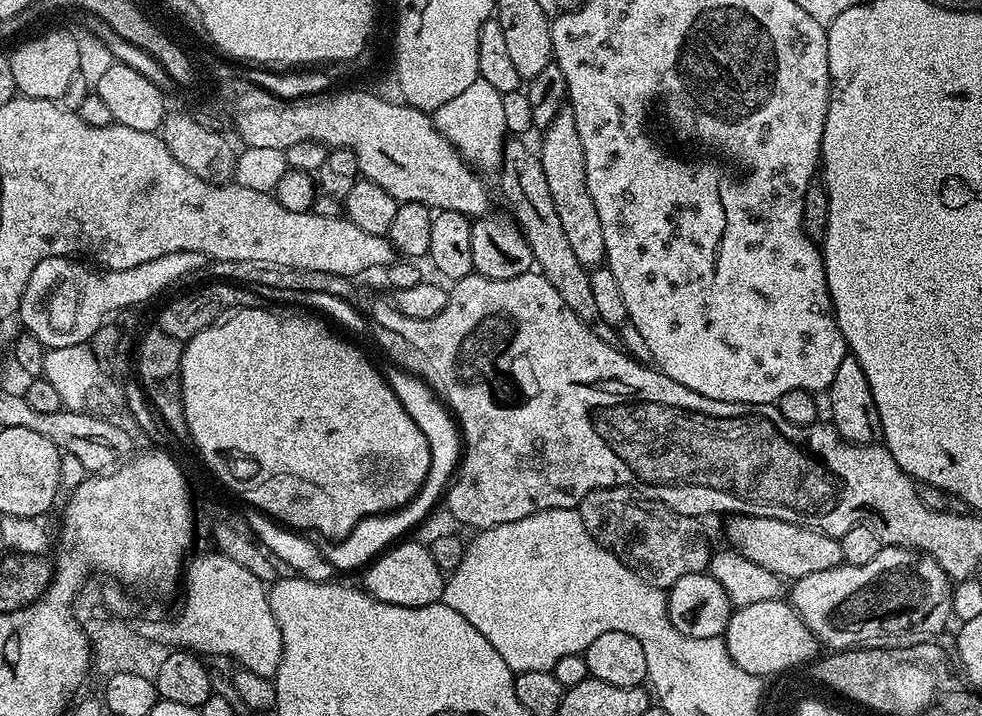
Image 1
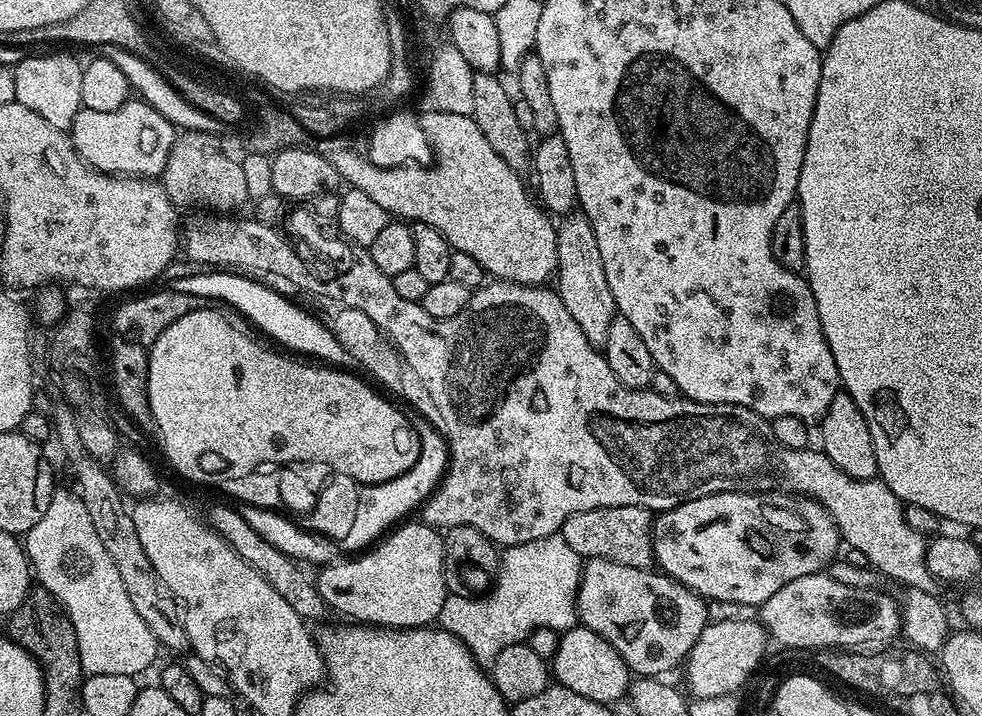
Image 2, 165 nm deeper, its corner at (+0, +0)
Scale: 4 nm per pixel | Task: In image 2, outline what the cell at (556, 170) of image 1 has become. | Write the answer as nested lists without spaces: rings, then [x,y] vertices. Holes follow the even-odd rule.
[[[569,214],[559,221],[556,230],[555,291],[560,293],[562,306],[570,310],[574,322],[578,322],[582,334],[590,343],[602,346],[610,322],[617,316],[614,294],[606,282],[606,270],[602,270],[602,254],[598,250],[598,238],[583,214]]]

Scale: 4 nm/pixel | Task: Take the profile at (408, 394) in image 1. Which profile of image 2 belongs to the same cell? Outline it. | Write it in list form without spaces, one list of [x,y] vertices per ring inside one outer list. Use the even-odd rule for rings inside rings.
[[[423,416],[411,417],[412,426],[419,436],[418,462],[398,478],[388,482],[369,484],[359,489],[356,511],[350,531],[340,542],[341,549],[348,554],[365,551],[377,543],[392,527],[403,521],[414,508],[419,509],[425,500],[439,487],[448,466],[447,440]]]

